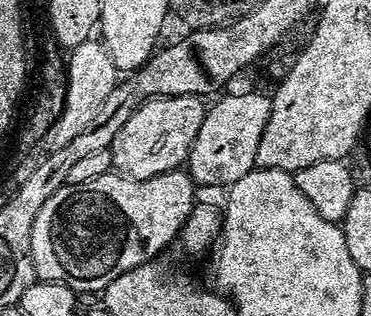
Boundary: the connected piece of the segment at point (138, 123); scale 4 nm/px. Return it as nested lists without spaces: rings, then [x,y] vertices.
[[[161,95],[141,104],[127,117],[127,125],[115,133],[113,171],[130,179],[150,179],[178,170],[189,158],[206,110],[206,100],[200,95]]]

